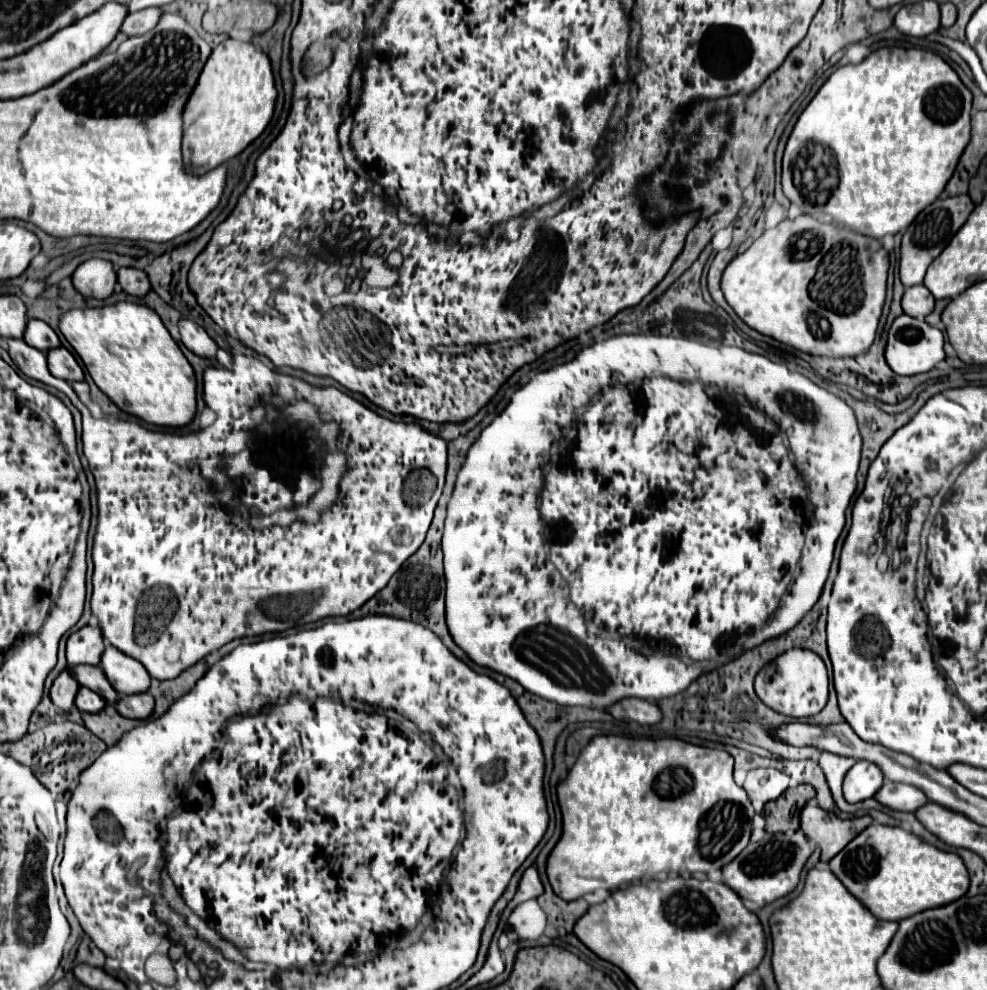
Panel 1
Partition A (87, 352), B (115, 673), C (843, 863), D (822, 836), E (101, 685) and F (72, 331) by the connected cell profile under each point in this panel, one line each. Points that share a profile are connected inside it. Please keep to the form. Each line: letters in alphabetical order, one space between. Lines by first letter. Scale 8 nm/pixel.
A F
B
C
D
E

